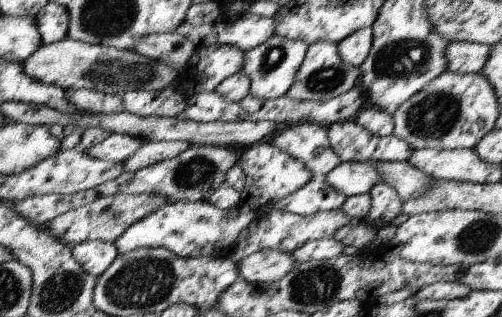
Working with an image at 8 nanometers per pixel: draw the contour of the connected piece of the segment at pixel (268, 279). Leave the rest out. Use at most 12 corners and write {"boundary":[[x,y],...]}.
{"boundary":[[261,249],[234,267],[246,283],[268,285],[295,264],[290,251]]}

